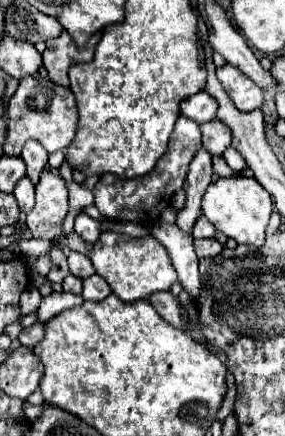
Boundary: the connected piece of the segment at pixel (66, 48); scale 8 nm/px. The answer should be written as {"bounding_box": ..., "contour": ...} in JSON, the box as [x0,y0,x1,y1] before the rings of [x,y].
{"bounding_box":[42,32,100,86],"contour":[[[62,32],[58,38],[48,40],[42,56],[44,56],[44,68],[48,70],[50,80],[60,86],[68,86],[68,68],[74,64],[90,62],[98,42],[100,42],[100,36],[94,34],[86,42],[86,46],[76,48],[76,44],[74,44],[74,40],[70,40],[68,32]]]}

